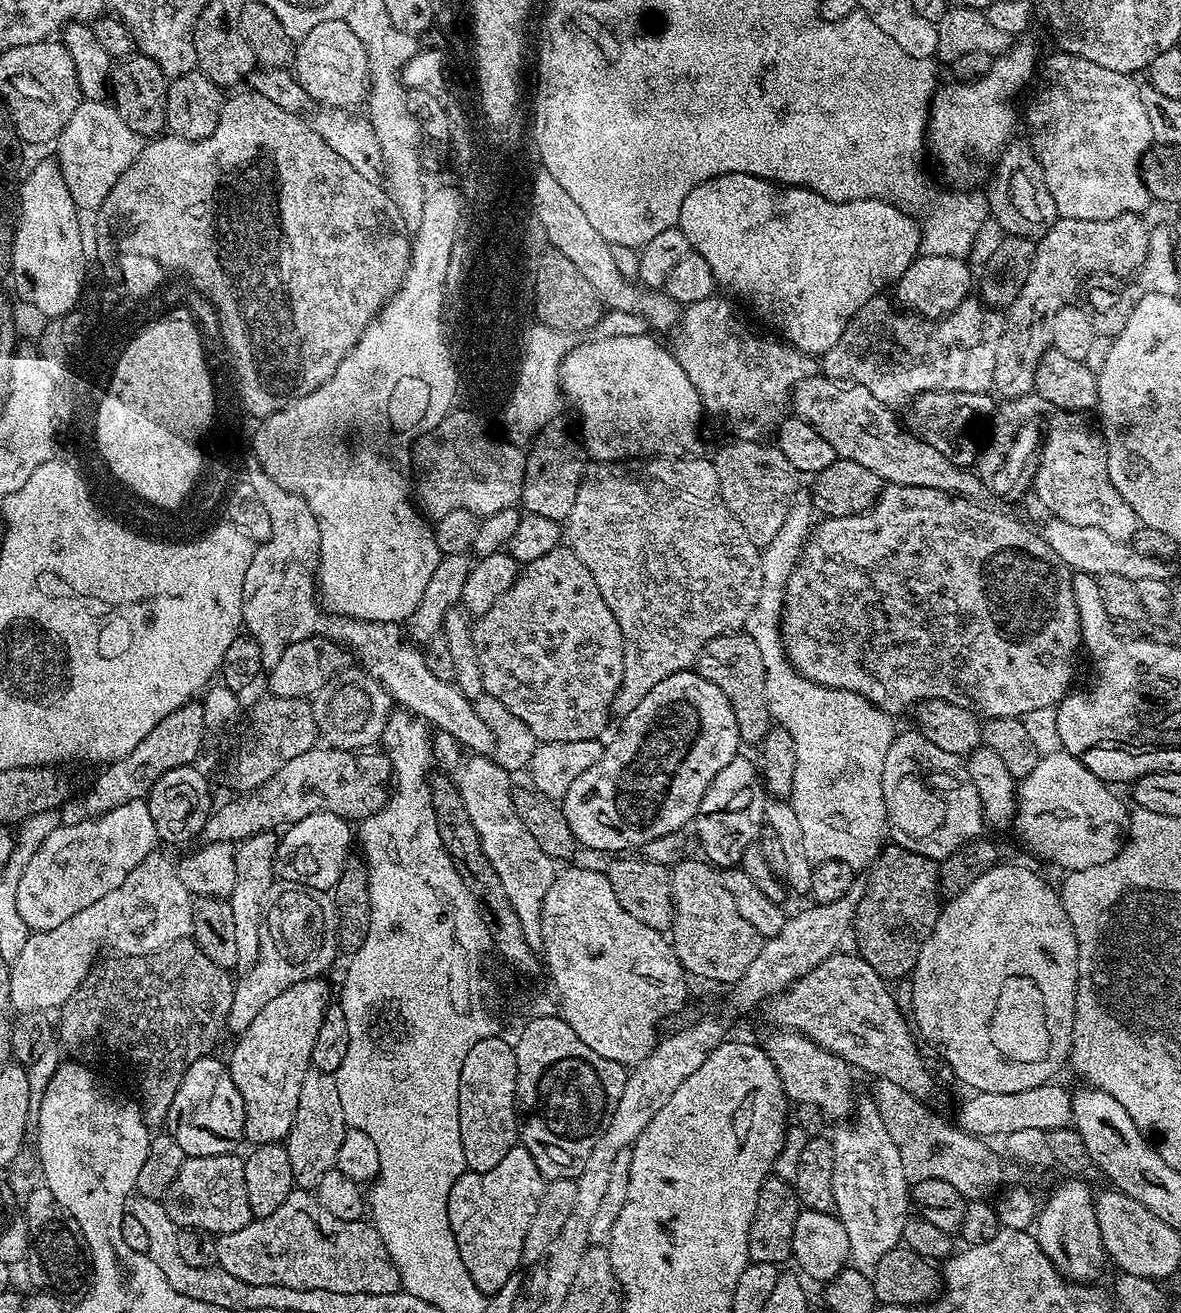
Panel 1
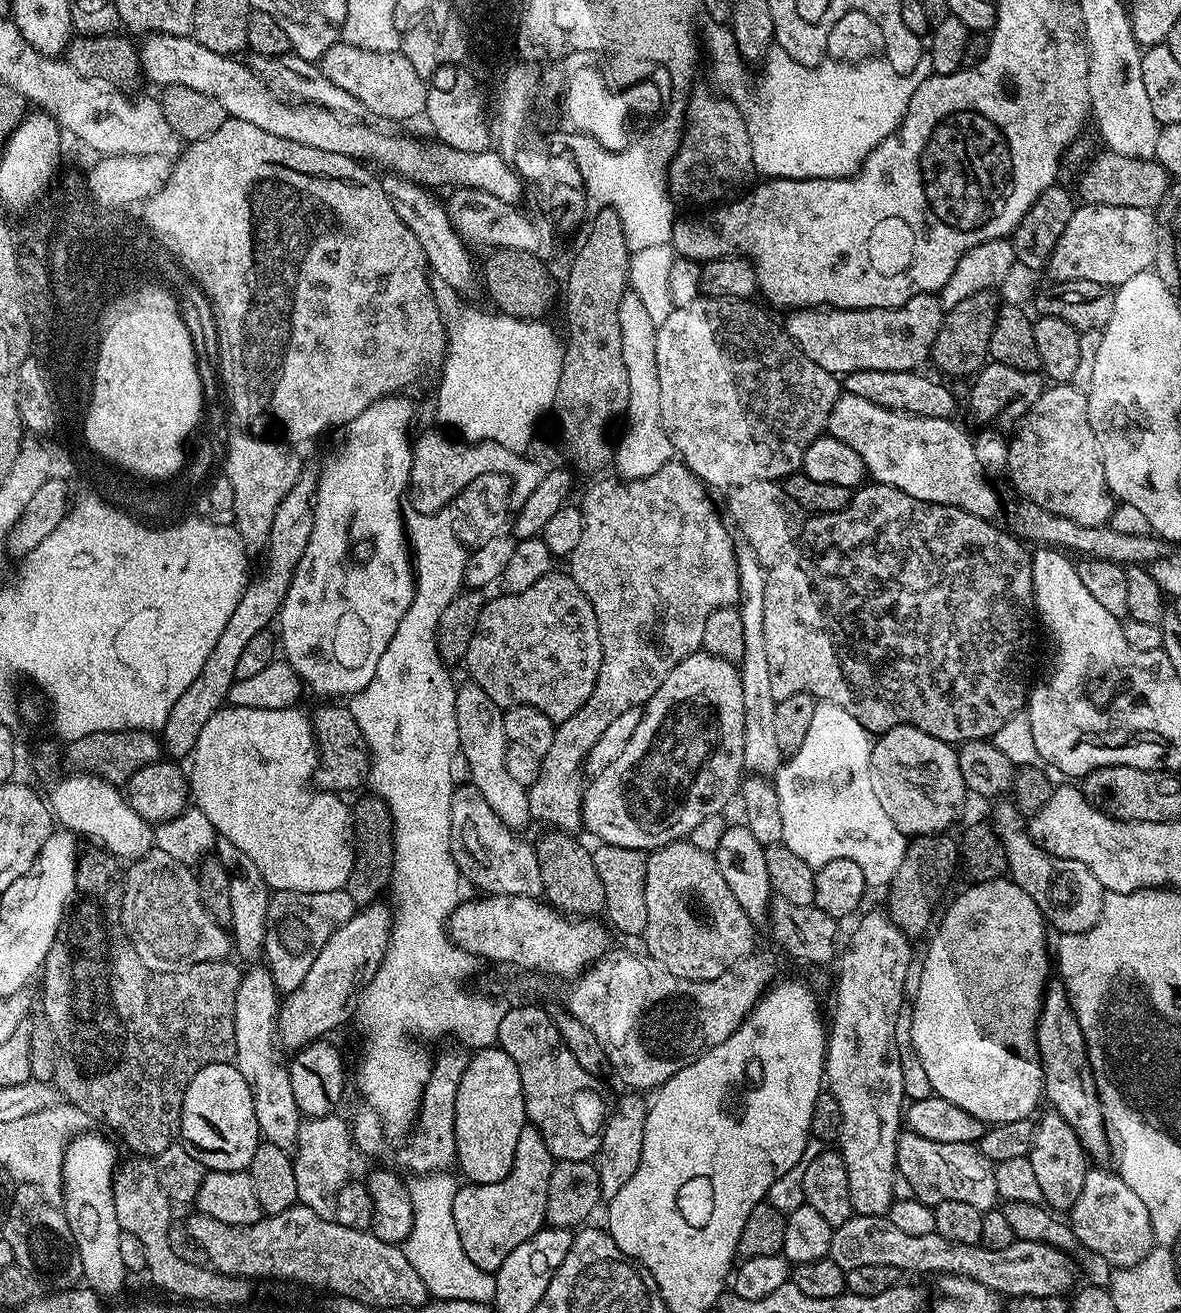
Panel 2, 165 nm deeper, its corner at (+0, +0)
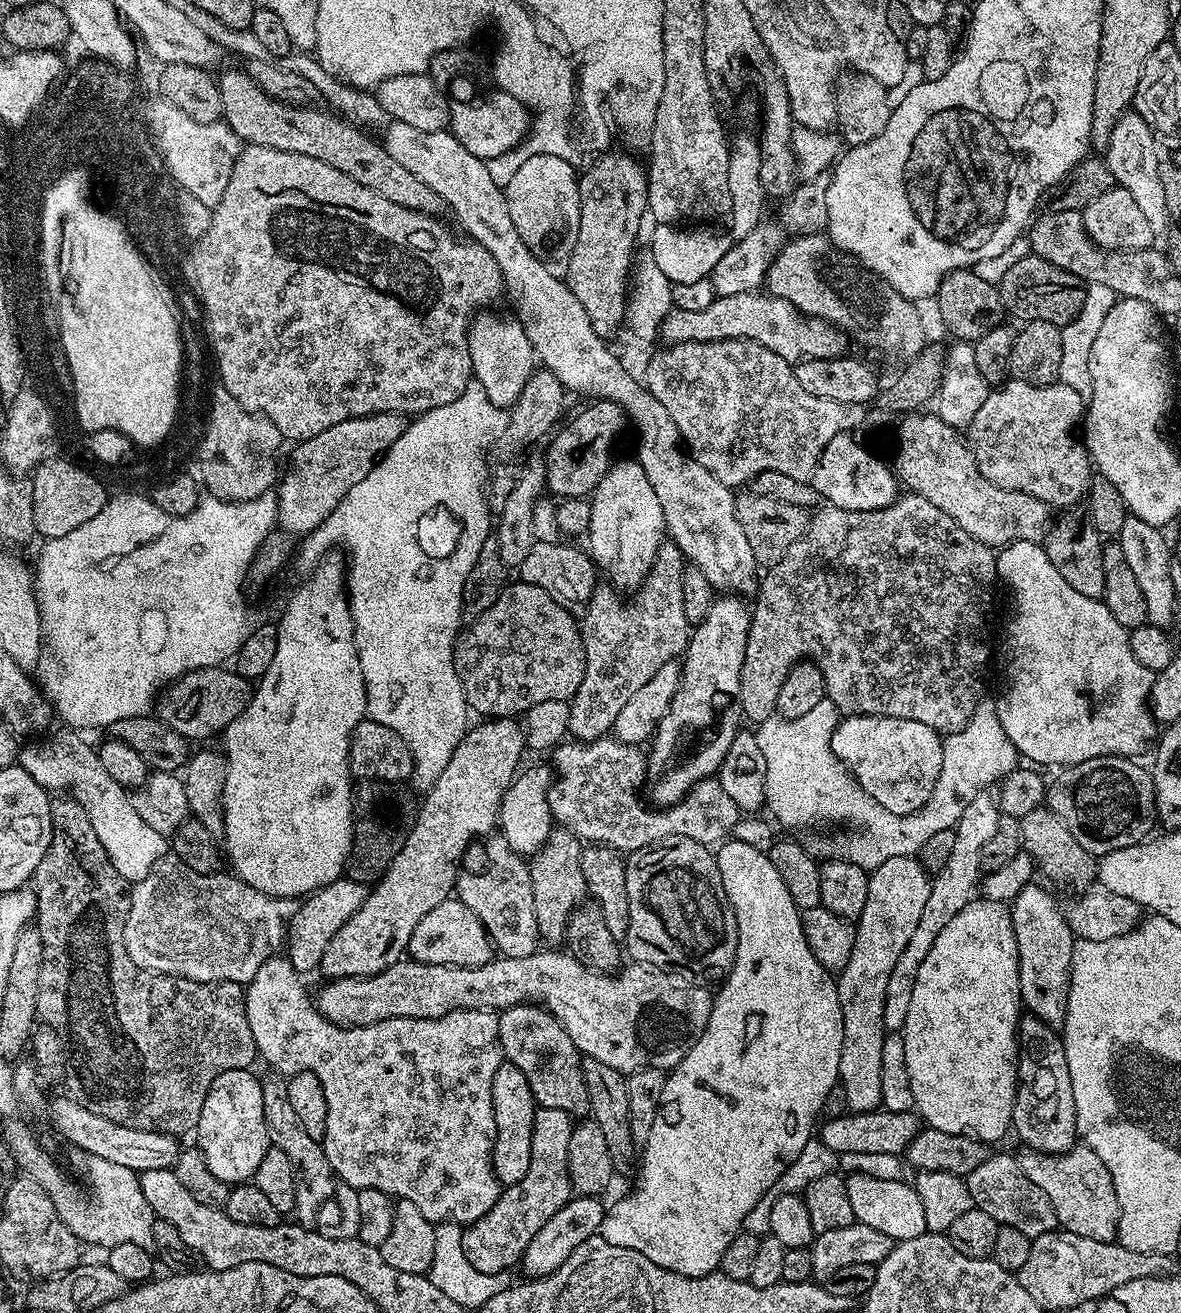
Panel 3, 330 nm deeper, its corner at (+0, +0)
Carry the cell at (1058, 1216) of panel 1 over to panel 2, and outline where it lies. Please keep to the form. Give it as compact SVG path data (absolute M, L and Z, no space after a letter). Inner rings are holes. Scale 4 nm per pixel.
M1044 1111L1039 1113L1040 1121L1037 1119L1032 1129L1032 1149L1028 1152L1027 1158L1030 1166L1034 1166L1038 1187L1044 1195L1043 1203L1053 1213L1064 1214L1074 1206L1082 1186L1085 1185L1090 1160L1078 1136L1074 1134L1074 1130L1070 1130L1070 1122L1066 1122L1056 1112Z

